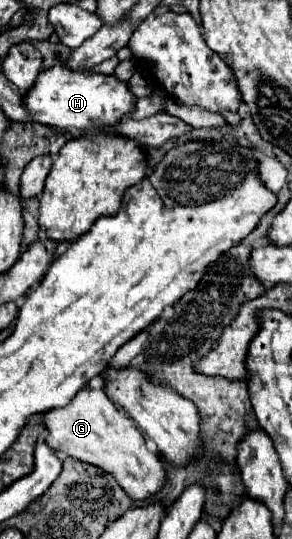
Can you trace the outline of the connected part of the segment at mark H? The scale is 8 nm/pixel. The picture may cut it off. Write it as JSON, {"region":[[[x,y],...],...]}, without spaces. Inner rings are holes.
{"region":[[[56,65],[52,69],[46,69],[38,75],[34,87],[24,93],[26,95],[26,107],[30,109],[30,115],[46,125],[56,127],[72,127],[72,129],[94,129],[94,127],[112,127],[118,125],[124,117],[130,117],[134,113],[138,97],[128,89],[126,81],[120,81],[116,75],[102,75],[94,71],[78,71],[70,73],[64,65]]]}

